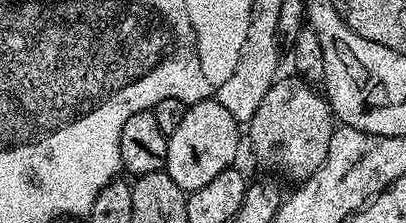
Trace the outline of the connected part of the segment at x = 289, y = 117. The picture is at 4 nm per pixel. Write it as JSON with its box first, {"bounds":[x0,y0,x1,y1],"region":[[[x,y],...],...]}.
{"bounds":[247,75,335,179],"region":[[[296,75],[278,76],[273,86],[263,95],[263,103],[247,122],[247,145],[261,161],[290,173],[296,179],[304,179],[327,159],[327,147],[331,147],[331,135],[335,128],[333,108],[324,92],[317,93],[312,84]]]}

